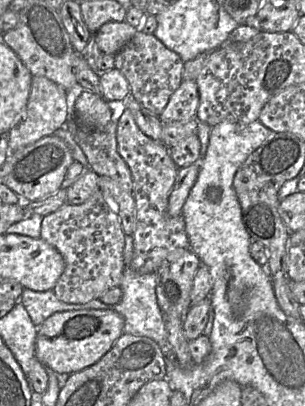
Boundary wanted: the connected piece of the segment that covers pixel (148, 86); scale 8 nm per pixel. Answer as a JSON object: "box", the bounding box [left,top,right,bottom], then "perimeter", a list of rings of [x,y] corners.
{"box":[115,31,184,117],"perimeter":[[[141,31],[115,55],[115,68],[128,81],[130,95],[157,117],[161,115],[183,81],[183,66],[184,62],[176,52],[168,49],[153,34]]]}

